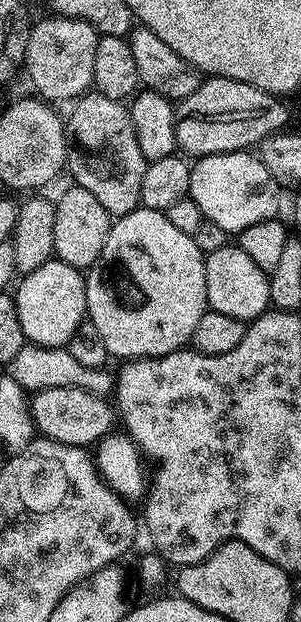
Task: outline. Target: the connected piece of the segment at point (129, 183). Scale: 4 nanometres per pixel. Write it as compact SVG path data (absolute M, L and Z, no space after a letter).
M90 91L77 98L73 109L67 113L67 141L71 148L67 153L67 173L70 173L76 185L91 191L103 207L107 207L110 217L116 219L135 211L141 205L141 188L147 164L143 151L139 151L139 139L135 139L135 123L128 108L107 95Z

